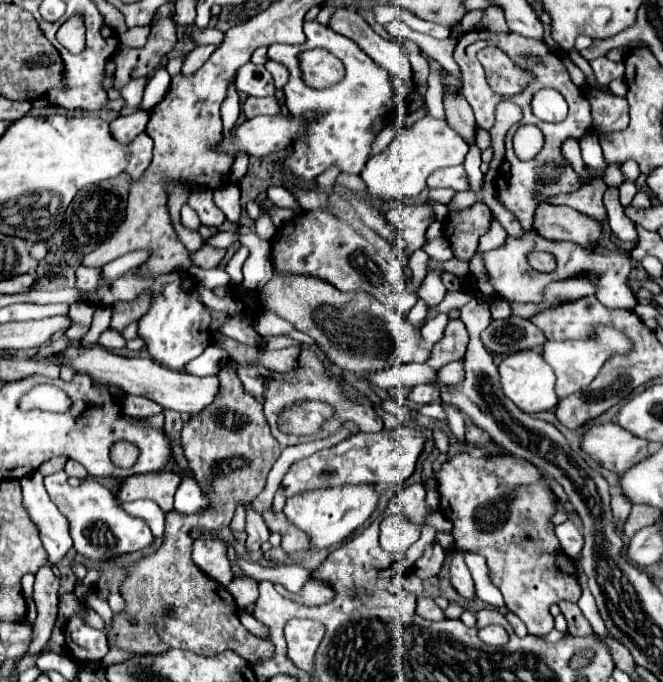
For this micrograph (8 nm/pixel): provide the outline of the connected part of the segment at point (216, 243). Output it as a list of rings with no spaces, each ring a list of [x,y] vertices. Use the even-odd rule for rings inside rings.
[[[218,232],[216,236],[210,236],[204,240],[204,246],[214,246],[214,248],[228,248],[232,242],[236,242],[238,238],[232,238],[230,232]]]

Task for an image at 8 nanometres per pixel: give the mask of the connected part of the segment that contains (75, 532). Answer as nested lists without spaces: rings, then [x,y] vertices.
[[[65,471],[50,474],[44,478],[46,492],[50,500],[58,506],[58,510],[68,518],[70,522],[70,536],[74,540],[76,552],[82,556],[102,564],[104,560],[124,554],[124,552],[134,552],[142,550],[152,544],[154,536],[150,528],[140,520],[130,514],[126,514],[112,498],[112,492],[102,486],[96,478],[84,478],[80,486],[70,486],[68,476]]]

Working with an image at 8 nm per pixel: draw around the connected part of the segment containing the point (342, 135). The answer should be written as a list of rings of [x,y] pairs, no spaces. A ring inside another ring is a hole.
[[[316,20],[304,22],[304,34],[306,34],[306,42],[302,46],[288,46],[288,44],[268,46],[268,58],[274,62],[280,62],[290,72],[288,84],[284,86],[288,112],[292,116],[312,114],[306,130],[294,142],[292,152],[284,160],[284,170],[302,182],[314,180],[316,176],[326,172],[330,166],[338,166],[340,172],[360,174],[372,154],[372,144],[376,140],[374,122],[380,116],[390,112],[390,106],[386,104],[386,100],[392,98],[392,90],[388,88],[392,82],[390,72],[380,68],[378,64],[374,64],[374,60],[368,58],[368,54],[362,52],[356,42],[352,42],[350,38],[346,38],[342,34],[336,34],[332,28],[322,26]],[[308,48],[326,48],[334,56],[338,56],[346,68],[344,80],[326,90],[306,88],[300,78],[296,56],[298,56],[298,52],[308,50]]]

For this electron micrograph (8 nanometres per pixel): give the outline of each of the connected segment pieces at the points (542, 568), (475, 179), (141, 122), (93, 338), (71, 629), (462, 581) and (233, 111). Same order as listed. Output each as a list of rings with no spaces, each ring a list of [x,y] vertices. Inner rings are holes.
[[[468,452],[456,454],[452,456],[442,468],[440,472],[436,472],[436,480],[438,480],[438,494],[440,494],[440,512],[452,522],[452,536],[454,536],[454,546],[460,550],[468,550],[468,552],[476,552],[480,556],[484,556],[488,560],[488,568],[492,572],[494,584],[500,588],[506,606],[510,612],[514,612],[528,628],[530,634],[536,636],[546,636],[550,630],[554,630],[554,616],[550,614],[550,606],[556,604],[558,600],[572,600],[576,602],[580,598],[580,584],[578,584],[578,576],[576,576],[576,568],[572,564],[572,560],[562,552],[562,548],[558,546],[558,538],[554,536],[554,526],[550,524],[550,516],[556,512],[556,500],[554,494],[548,486],[548,482],[540,476],[540,470],[536,466],[532,466],[530,462],[524,462],[520,458],[514,458],[512,454],[504,454],[504,456],[472,456]]]
[[[468,144],[468,146],[470,146],[470,150],[468,150],[466,158],[464,158],[464,168],[466,168],[466,172],[468,172],[472,190],[474,190],[474,192],[480,192],[480,184],[482,184],[482,176],[484,176],[484,174],[480,172],[480,164],[482,164],[482,160],[480,160],[480,150],[478,150],[478,146],[474,146],[474,144]]]
[[[140,110],[128,116],[118,116],[116,120],[110,122],[110,134],[120,142],[120,144],[130,144],[138,134],[146,130],[148,122],[148,112]]]
[[[98,306],[92,320],[90,330],[82,338],[81,346],[88,347],[96,344],[101,333],[110,327],[112,307]]]
[[[72,618],[66,624],[66,646],[74,658],[82,658],[84,662],[100,662],[108,652],[106,634],[84,626],[80,618]]]
[[[458,552],[454,554],[452,558],[452,566],[450,566],[450,578],[452,578],[452,584],[454,588],[464,596],[464,598],[474,598],[474,582],[470,578],[470,572],[464,564],[464,554]]]
[[[232,78],[229,82],[227,98],[223,101],[220,112],[223,123],[222,134],[229,134],[232,128],[236,126],[236,121],[240,115],[240,103],[235,87],[235,78]]]

